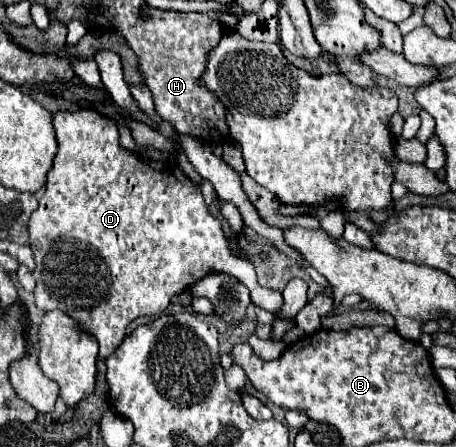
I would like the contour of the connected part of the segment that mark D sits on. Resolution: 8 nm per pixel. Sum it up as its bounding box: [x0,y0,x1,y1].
[29,108,281,360]

